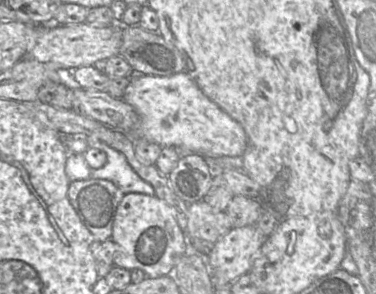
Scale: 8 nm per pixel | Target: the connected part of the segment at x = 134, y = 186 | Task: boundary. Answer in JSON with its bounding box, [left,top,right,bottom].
[88,139,154,195]

